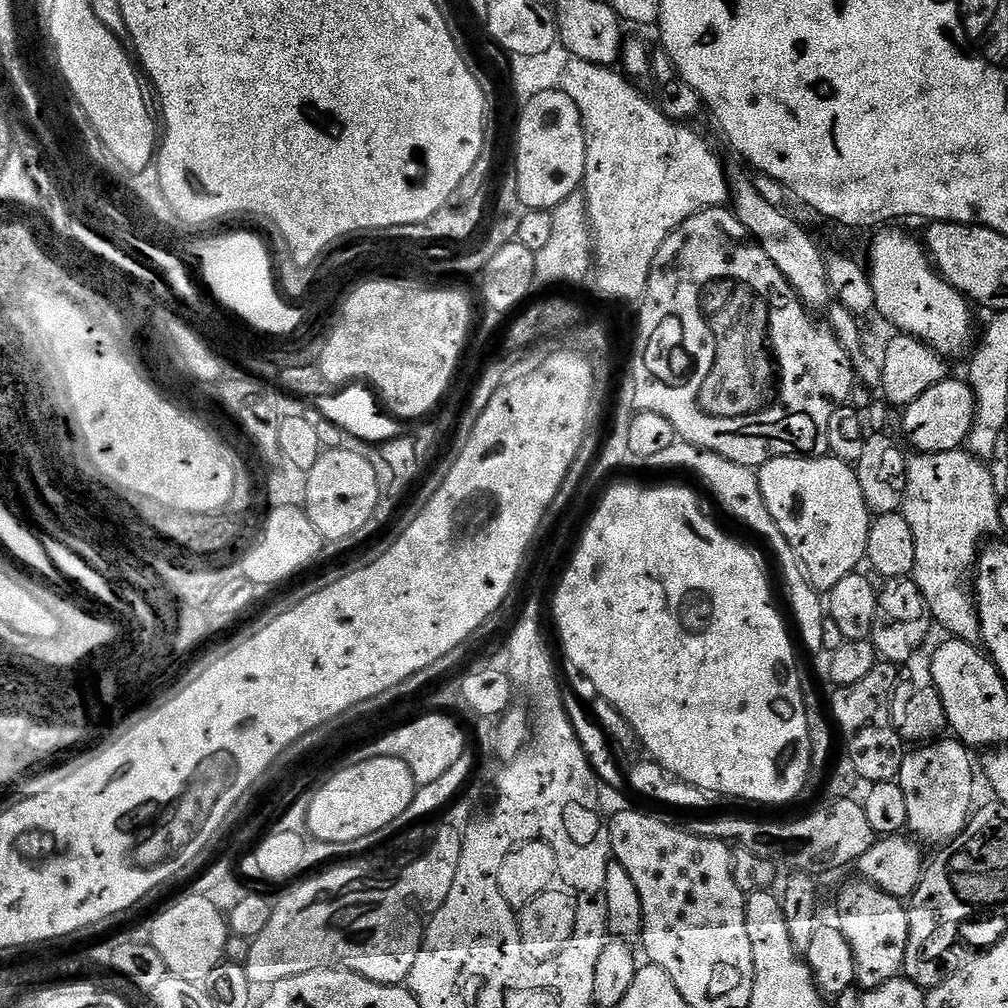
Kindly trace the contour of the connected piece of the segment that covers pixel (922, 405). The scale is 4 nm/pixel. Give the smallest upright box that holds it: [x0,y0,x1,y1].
[903,378,976,453]

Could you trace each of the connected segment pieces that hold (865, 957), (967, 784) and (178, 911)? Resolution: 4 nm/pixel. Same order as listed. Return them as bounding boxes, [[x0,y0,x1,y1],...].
[[836,878,910,989],[896,738,974,846],[150,894,229,984]]

